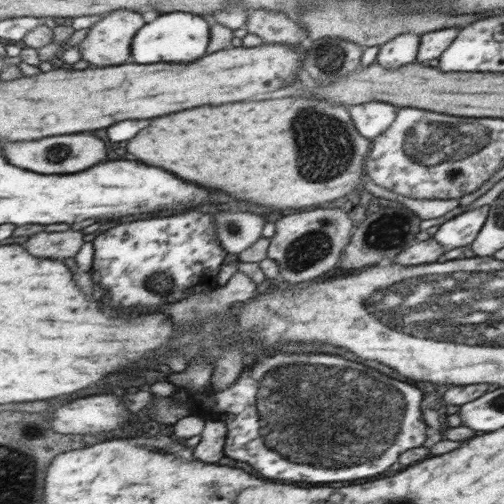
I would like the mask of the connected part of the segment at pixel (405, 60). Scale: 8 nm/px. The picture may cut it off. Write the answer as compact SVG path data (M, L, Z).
M407 32L380 46L377 63L384 68L400 68L417 60L420 35Z

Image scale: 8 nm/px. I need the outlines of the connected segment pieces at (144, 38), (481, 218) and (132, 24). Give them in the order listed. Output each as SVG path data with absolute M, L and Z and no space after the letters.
M186 12L162 14L154 22L144 26L144 32L136 36L136 64L154 64L154 62L194 62L207 54L209 46L209 23L200 15Z
M489 206L472 209L444 221L434 238L447 250L469 246L478 236L489 215Z
M110 12L98 24L92 25L86 37L78 44L80 60L86 60L96 67L128 62L130 42L142 26L144 18L136 12Z

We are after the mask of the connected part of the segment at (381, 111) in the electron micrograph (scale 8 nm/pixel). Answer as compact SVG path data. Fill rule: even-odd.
M385 102L352 105L348 108L356 130L367 139L380 136L394 122L398 108Z

